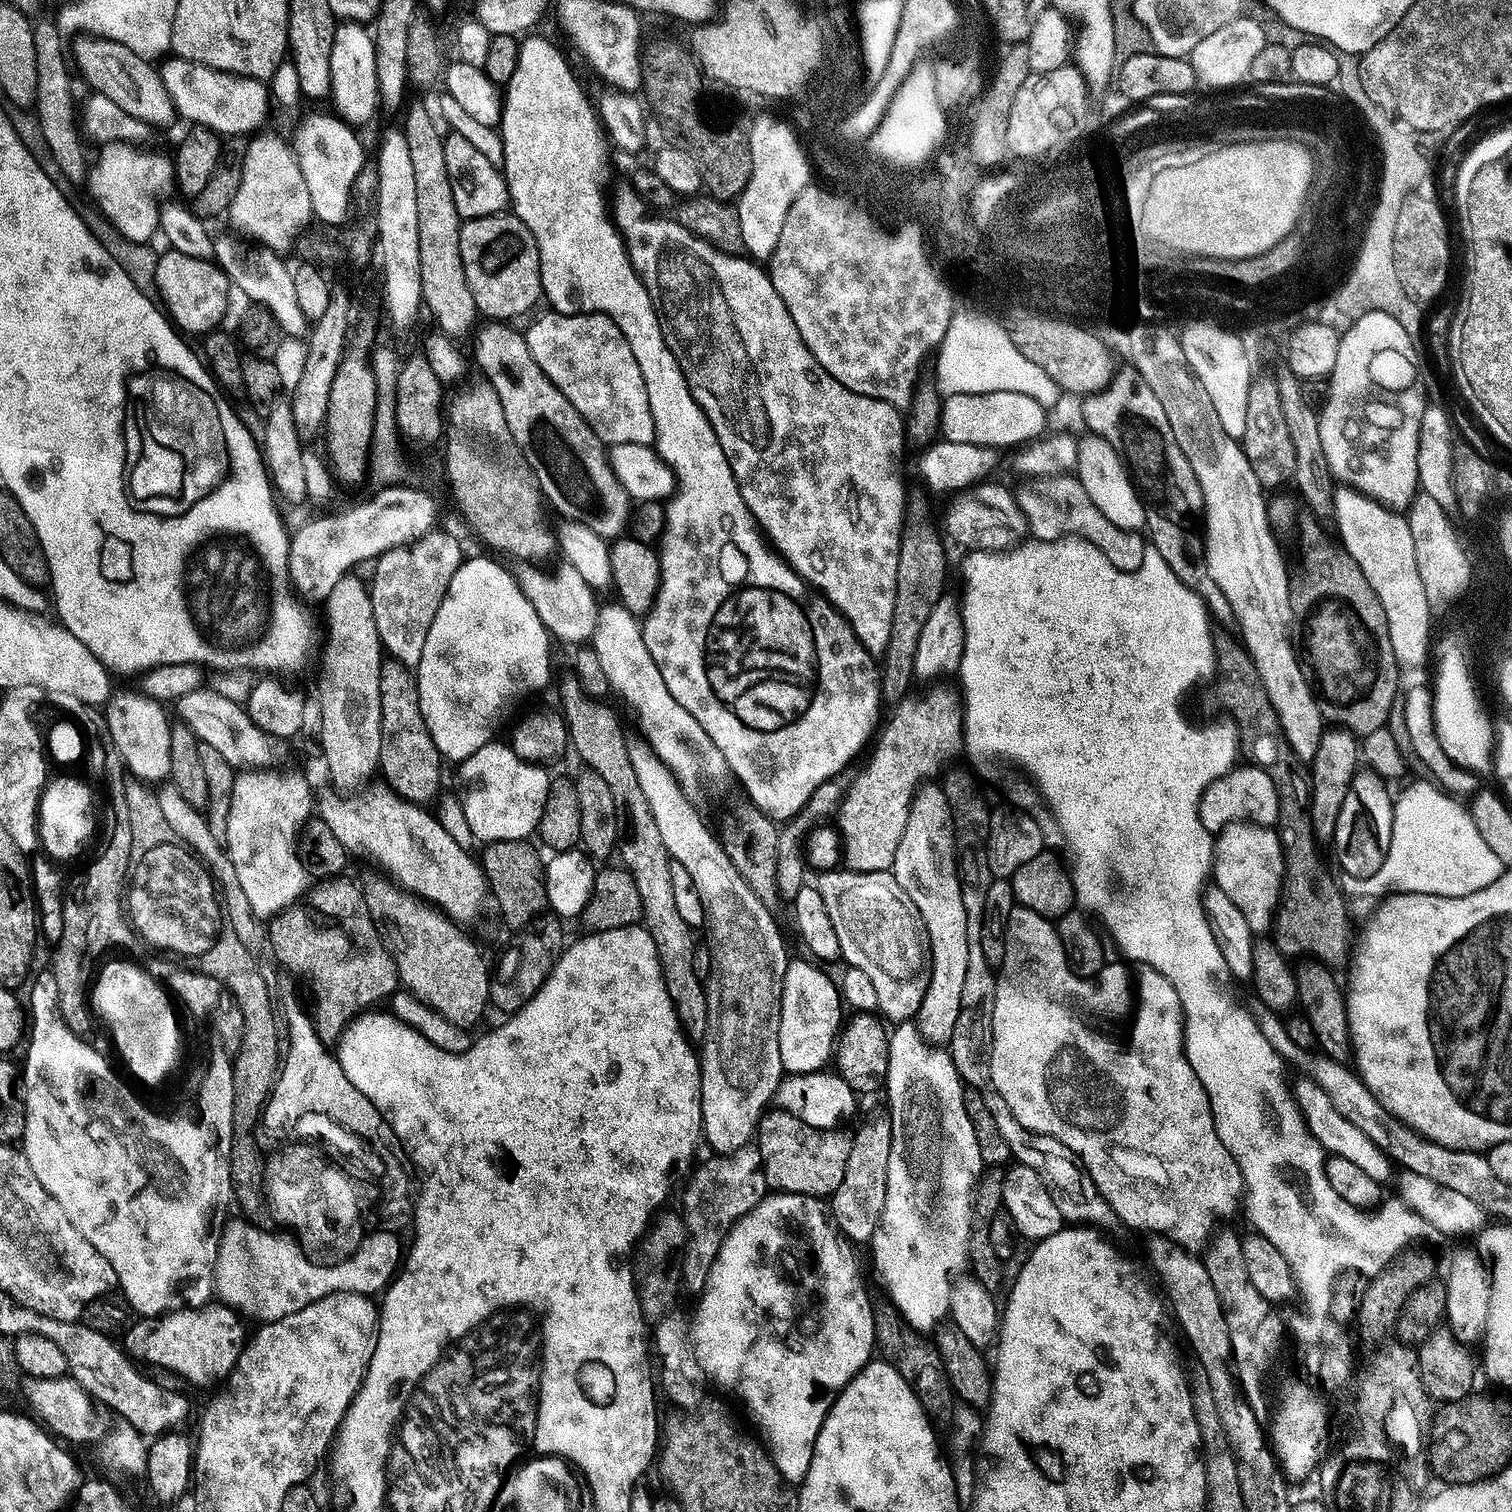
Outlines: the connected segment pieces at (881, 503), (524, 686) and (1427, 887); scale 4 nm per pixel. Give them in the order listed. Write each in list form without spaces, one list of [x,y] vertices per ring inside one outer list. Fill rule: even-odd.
[[[625,186],[620,188],[616,192],[616,200],[614,196],[614,203],[610,208],[610,216],[614,221],[615,226],[620,235],[624,237],[624,245],[628,247],[628,253],[632,259],[632,265],[634,270],[638,274],[638,278],[642,278],[642,282],[646,286],[646,290],[650,294],[650,298],[654,302],[654,310],[658,314],[658,322],[662,326],[662,334],[666,338],[668,343],[668,349],[674,354],[674,358],[678,358],[678,366],[682,366],[682,374],[686,374],[686,382],[690,386],[690,390],[694,394],[694,398],[698,402],[700,409],[706,414],[706,418],[714,426],[714,430],[718,434],[718,442],[722,442],[722,450],[726,450],[726,458],[730,462],[730,466],[734,470],[736,480],[740,484],[740,493],[744,496],[746,506],[752,511],[752,515],[756,518],[756,523],[760,525],[761,529],[766,533],[766,539],[773,549],[785,560],[785,562],[793,568],[796,573],[808,584],[809,588],[815,590],[823,599],[829,600],[839,612],[844,615],[848,620],[848,625],[859,634],[862,646],[871,654],[877,658],[883,657],[887,648],[890,646],[891,640],[891,626],[894,623],[894,610],[895,610],[895,598],[896,598],[896,583],[898,582],[898,570],[899,570],[899,556],[900,556],[900,543],[902,537],[902,529],[904,522],[904,511],[909,511],[909,493],[905,490],[904,482],[900,478],[900,472],[896,469],[896,458],[900,451],[906,448],[905,439],[905,417],[902,415],[901,409],[890,406],[886,402],[881,400],[875,400],[874,398],[866,398],[862,394],[854,394],[854,390],[846,390],[846,386],[842,386],[842,382],[838,382],[827,372],[821,364],[819,364],[814,358],[814,354],[806,346],[806,342],[802,342],[802,334],[798,334],[798,326],[794,326],[794,318],[790,318],[790,310],[786,310],[786,306],[782,302],[782,298],[778,294],[778,290],[774,286],[771,275],[767,271],[764,272],[759,263],[753,262],[751,259],[744,256],[732,256],[730,253],[720,252],[710,241],[702,240],[686,228],[686,226],[679,223],[676,218],[656,218],[660,220],[652,220],[653,213],[650,211],[648,204],[637,194],[635,188],[631,186]]]
[[[465,559],[457,573],[454,574],[453,581],[450,582],[448,593],[444,596],[441,608],[438,610],[433,626],[430,627],[430,634],[426,641],[426,648],[423,651],[422,660],[418,669],[418,683],[420,686],[420,705],[426,726],[434,738],[434,746],[438,746],[441,757],[445,761],[456,760],[463,762],[469,760],[478,750],[482,750],[486,744],[493,743],[497,739],[496,731],[507,722],[512,716],[512,711],[523,702],[527,696],[532,696],[535,692],[540,692],[552,680],[552,645],[554,640],[546,626],[543,624],[538,612],[530,601],[520,591],[520,584],[517,577],[500,564],[495,564],[492,560],[471,560]]]
[[[1427,783],[1410,785],[1401,794],[1400,801],[1395,801],[1393,836],[1386,844],[1385,865],[1362,884],[1372,896],[1433,896],[1444,888],[1444,880],[1452,880],[1448,888],[1464,888],[1464,872],[1484,872],[1480,884],[1490,887],[1495,882],[1492,876],[1498,879],[1506,871],[1498,854],[1494,854],[1494,850],[1486,846],[1482,834],[1478,834],[1471,811],[1435,783]],[[1408,848],[1413,848],[1413,852],[1408,852]],[[1480,864],[1484,864],[1484,868],[1480,868]],[[1488,864],[1492,864],[1492,876],[1488,876]]]

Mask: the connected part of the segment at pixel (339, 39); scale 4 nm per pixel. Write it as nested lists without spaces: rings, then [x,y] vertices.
[[[344,22],[335,32],[334,46],[331,47],[331,84],[332,103],[335,113],[351,126],[368,124],[381,109],[380,88],[378,80],[378,58],[376,57],[376,41],[373,33],[368,32],[363,23]]]

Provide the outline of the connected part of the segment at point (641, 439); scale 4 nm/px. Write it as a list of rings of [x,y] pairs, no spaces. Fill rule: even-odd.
[[[551,311],[547,316],[533,320],[532,325],[526,329],[526,335],[530,346],[530,354],[534,354],[534,362],[538,362],[538,366],[542,366],[546,378],[550,378],[550,382],[554,382],[554,386],[558,386],[558,390],[562,390],[562,394],[566,394],[566,398],[570,398],[574,410],[578,410],[578,414],[582,414],[584,421],[592,427],[594,434],[598,434],[598,438],[604,441],[605,445],[633,444],[634,446],[644,447],[655,445],[656,427],[654,426],[654,414],[650,410],[650,394],[646,390],[646,382],[642,379],[642,369],[638,367],[638,358],[634,358],[634,350],[630,350],[630,342],[626,342],[622,330],[611,318],[598,315],[564,316],[561,312]]]

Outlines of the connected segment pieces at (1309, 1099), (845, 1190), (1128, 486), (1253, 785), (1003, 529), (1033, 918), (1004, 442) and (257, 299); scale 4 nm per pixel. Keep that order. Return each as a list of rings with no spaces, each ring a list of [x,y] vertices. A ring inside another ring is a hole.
[[[1300,1078],[1296,1090],[1294,1086],[1294,1101],[1304,1123],[1312,1131],[1312,1136],[1324,1147],[1329,1157],[1346,1158],[1346,1162],[1354,1162],[1354,1166],[1358,1166],[1358,1170],[1362,1170],[1369,1178],[1374,1178],[1374,1182],[1381,1186],[1387,1185],[1387,1180],[1392,1176],[1392,1168],[1394,1169],[1393,1161],[1388,1159],[1381,1148],[1374,1146],[1374,1142],[1370,1142],[1370,1138],[1366,1138],[1366,1134],[1362,1134],[1362,1130],[1358,1130],[1354,1122],[1346,1122],[1346,1118],[1338,1114],[1334,1102],[1330,1102],[1330,1098],[1313,1080]]]
[[[884,1118],[853,1137],[846,1178],[830,1202],[830,1208],[840,1231],[854,1244],[867,1245],[879,1232],[889,1193],[890,1151],[893,1146],[892,1123]]]
[[[1088,434],[1085,437],[1085,440],[1083,438],[1079,441],[1075,469],[1082,486],[1110,522],[1126,532],[1140,532],[1148,523],[1148,515],[1144,509],[1144,501],[1140,499],[1139,491],[1124,467],[1120,454],[1101,436]]]
[[[1233,767],[1220,780],[1213,780],[1200,799],[1200,821],[1205,833],[1219,834],[1234,824],[1256,824],[1260,828],[1275,829],[1280,823],[1280,789],[1273,773],[1267,768]]]
[[[984,482],[973,490],[961,493],[955,497],[955,504],[946,516],[946,530],[949,536],[965,551],[975,552],[1006,552],[1019,547],[1028,537],[1028,518],[1021,512],[1017,497],[1002,484]]]
[[[1013,907],[1008,920],[1012,925],[1008,928],[1008,936],[1016,943],[1004,956],[1004,973],[1001,971],[996,986],[996,1005],[994,1006],[994,1042],[992,1043],[992,1067],[991,1080],[993,1089],[1006,1098],[1006,1106],[1018,1118],[1018,1122],[1028,1132],[1036,1136],[1049,1136],[1062,1146],[1066,1146],[1077,1156],[1081,1165],[1091,1176],[1097,1188],[1100,1189],[1104,1201],[1111,1206],[1113,1213],[1124,1224],[1132,1228],[1145,1228],[1148,1234],[1159,1234],[1173,1240],[1181,1248],[1187,1248],[1193,1254],[1200,1254],[1209,1247],[1214,1233],[1217,1231],[1219,1220],[1232,1216],[1236,1211],[1241,1211],[1242,1201],[1245,1199],[1244,1179],[1238,1162],[1226,1150],[1226,1146],[1220,1141],[1220,1135],[1216,1132],[1216,1119],[1212,1116],[1212,1103],[1198,1078],[1198,1074],[1192,1069],[1185,1052],[1186,1043],[1186,1009],[1182,1003],[1182,997],[1173,987],[1159,981],[1159,977],[1147,971],[1133,970],[1130,967],[1117,966],[1118,968],[1105,967],[1099,973],[1100,980],[1083,980],[1077,974],[1071,963],[1064,944],[1060,941],[1060,934],[1055,923],[1049,922],[1043,916],[1038,916],[1029,908]],[[1117,1088],[1124,1095],[1124,1121],[1113,1132],[1103,1136],[1100,1132],[1087,1132],[1084,1128],[1100,1128],[1107,1118],[1108,1112],[1104,1108],[1112,1108],[1116,1104]]]
[[[958,394],[943,401],[942,436],[950,443],[965,443],[968,446],[997,450],[1012,448],[1015,444],[1028,446],[1039,441],[1048,432],[1048,416],[1044,407],[1034,402],[1034,398],[1026,398],[1026,394]]]
[[[232,236],[215,237],[215,263],[224,269],[224,273],[239,291],[241,288],[253,300],[253,305],[266,309],[276,319],[287,337],[304,338],[309,333],[310,322],[306,314],[302,314],[302,306],[298,306],[298,290],[293,269],[288,269],[283,264],[284,260],[275,252],[267,251],[260,246],[251,246],[243,239]]]

